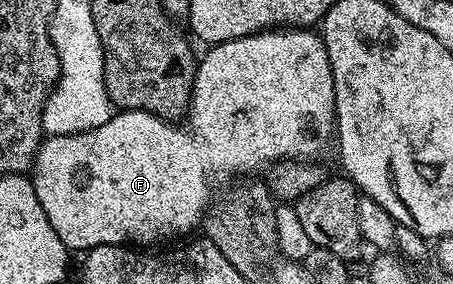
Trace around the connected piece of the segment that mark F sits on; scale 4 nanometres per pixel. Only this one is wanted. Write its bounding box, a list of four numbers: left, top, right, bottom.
[31,26,335,250]

